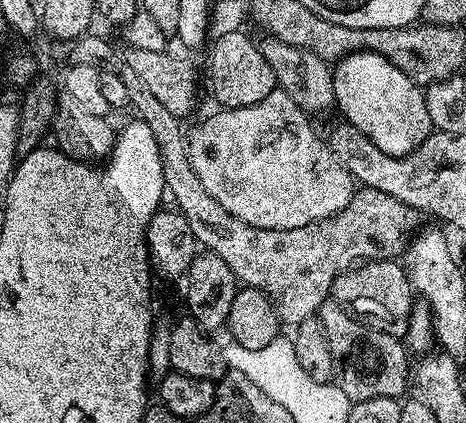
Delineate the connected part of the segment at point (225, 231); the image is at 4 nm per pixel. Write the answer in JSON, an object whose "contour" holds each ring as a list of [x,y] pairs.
{"contour":[[[86,33],[70,44],[68,60],[115,72],[121,81],[125,81],[134,114],[149,125],[157,141],[166,194],[175,198],[174,206],[189,221],[197,242],[221,257],[229,269],[233,269],[242,286],[257,289],[269,297],[280,324],[287,326],[288,323],[288,328],[294,329],[301,321],[312,318],[324,306],[322,303],[329,299],[331,284],[339,275],[345,275],[368,261],[382,260],[386,251],[398,252],[416,230],[417,213],[412,207],[397,201],[397,197],[389,193],[368,187],[356,190],[341,213],[297,229],[261,229],[245,225],[245,221],[237,221],[237,217],[221,209],[221,205],[209,197],[205,185],[201,185],[201,177],[193,173],[187,144],[189,135],[179,124],[182,123],[180,116],[169,113],[169,109],[153,97],[153,92],[142,83],[121,51],[119,53],[107,40],[93,34]]]}

